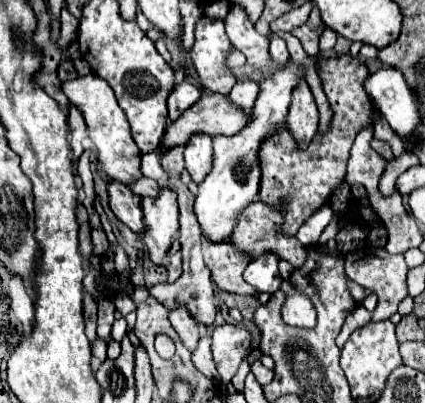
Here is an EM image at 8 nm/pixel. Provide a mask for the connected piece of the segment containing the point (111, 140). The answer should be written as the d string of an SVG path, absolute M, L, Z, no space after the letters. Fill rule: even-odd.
M88 75L88 77L76 77L72 81L62 83L62 91L70 99L70 103L80 109L88 127L88 135L98 149L98 163L102 165L104 173L110 179L120 183L130 183L130 179L140 177L142 173L140 173L138 147L134 147L124 111L118 107L114 99L114 91L110 91L110 85L98 75Z

